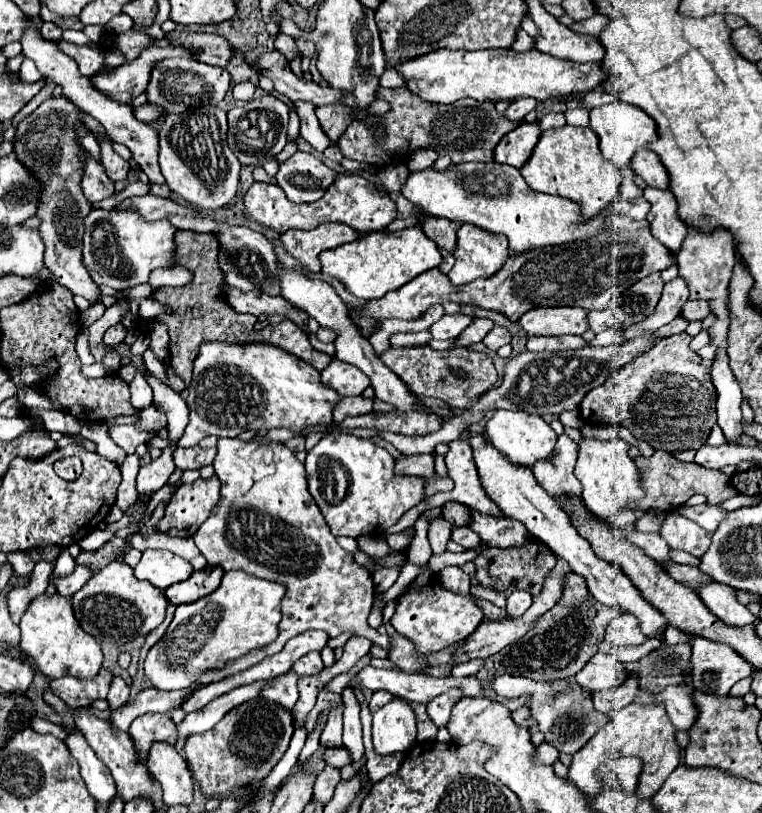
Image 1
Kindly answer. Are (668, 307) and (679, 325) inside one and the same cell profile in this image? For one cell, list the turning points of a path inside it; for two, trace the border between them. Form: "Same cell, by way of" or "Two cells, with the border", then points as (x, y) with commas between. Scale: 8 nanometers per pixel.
Two cells, with the border (643, 337), (643, 334), (661, 329), (665, 324), (669, 324), (669, 322), (677, 319), (680, 315)

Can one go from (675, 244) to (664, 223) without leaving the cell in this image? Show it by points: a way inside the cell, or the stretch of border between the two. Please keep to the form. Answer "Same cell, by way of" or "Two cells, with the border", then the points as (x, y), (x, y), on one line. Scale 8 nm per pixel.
Same cell, by way of (667, 239)

